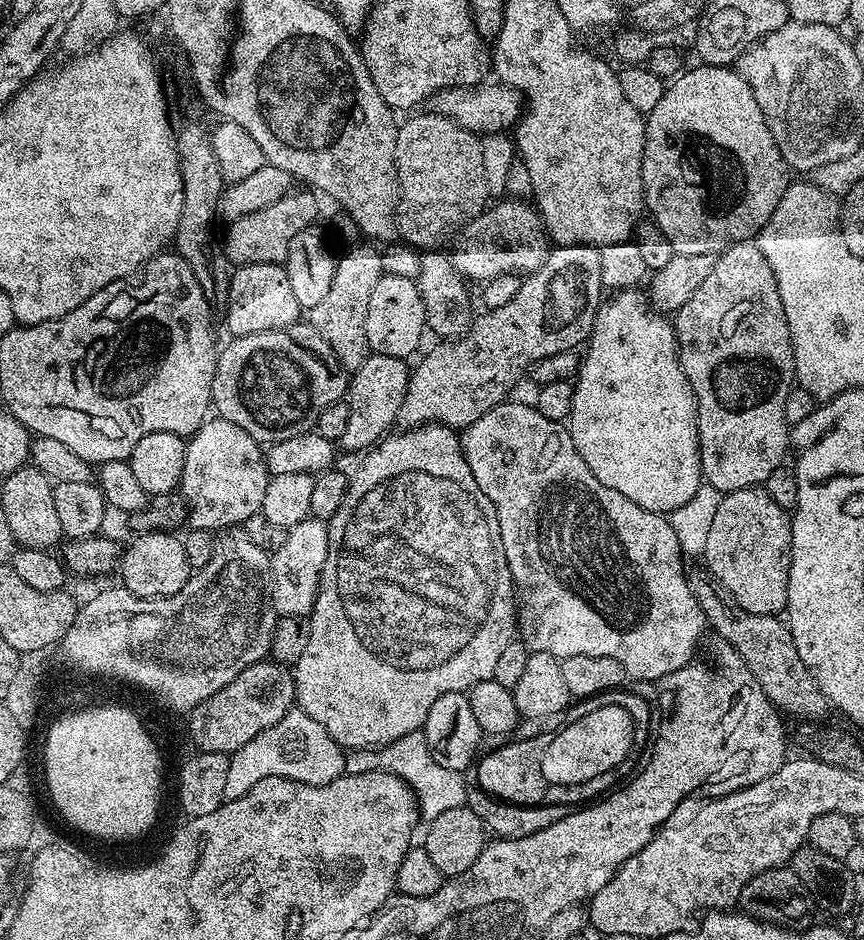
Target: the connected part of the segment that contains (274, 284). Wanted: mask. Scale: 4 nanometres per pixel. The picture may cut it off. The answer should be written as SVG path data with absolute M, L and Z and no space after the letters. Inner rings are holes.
M242 264L233 271L230 290L228 291L228 328L232 336L245 336L259 332L278 332L291 329L291 324L302 315L298 298L294 298L294 290L290 287L288 269L284 264Z

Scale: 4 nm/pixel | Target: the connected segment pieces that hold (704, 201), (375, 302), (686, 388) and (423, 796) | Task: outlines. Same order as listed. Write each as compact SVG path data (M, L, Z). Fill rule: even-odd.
M701 63L700 68L689 67L680 73L665 87L662 102L647 113L644 125L644 161L642 162L642 182L644 183L644 203L647 211L652 212L651 219L656 227L666 234L672 251L675 254L719 254L730 244L743 240L752 240L759 236L760 231L770 222L770 214L782 202L782 194L790 183L790 169L778 150L778 142L774 142L774 134L770 134L770 126L766 126L762 106L758 106L758 98L754 98L754 90L732 66Z
M385 274L378 278L370 294L370 306L364 308L368 347L375 354L408 358L426 335L422 294L416 280Z
M620 290L609 296L612 297L609 300L607 297L596 312L592 334L586 341L588 353L583 353L579 373L574 380L574 406L568 415L566 427L568 433L572 436L578 454L582 454L582 462L586 462L586 466L590 466L594 478L598 478L598 482L602 482L602 486L610 486L610 490L618 490L618 494L630 498L630 502L634 502L646 510L671 514L690 501L690 498L694 497L695 491L702 483L700 435L696 425L696 395L691 382L686 378L686 374L680 365L680 344L676 340L676 329L673 321L663 311L653 307L649 297L647 295L644 297L640 290Z
M423 731L406 734L383 748L349 751L344 757L344 770L350 776L363 772L389 772L404 780L416 796L416 806L425 821L438 818L438 814L446 814L446 810L465 807L468 802L469 785L464 784L465 773L438 766L438 762L434 762L434 754L430 754Z

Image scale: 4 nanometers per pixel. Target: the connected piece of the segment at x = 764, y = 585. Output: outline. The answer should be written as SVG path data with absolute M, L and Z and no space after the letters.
M760 486L724 494L714 522L711 523L710 534L707 535L702 561L712 579L731 596L734 603L742 606L742 610L763 616L783 613L788 606L788 575L792 561L791 515L782 506L778 506L778 502L774 502L774 498L770 498L770 494L766 494Z

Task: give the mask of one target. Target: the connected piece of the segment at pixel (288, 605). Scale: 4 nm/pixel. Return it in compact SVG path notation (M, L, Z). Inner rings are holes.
M309 518L286 531L286 542L271 553L267 579L270 581L272 608L280 616L307 617L311 613L320 589L320 575L328 553L328 525L323 520Z

